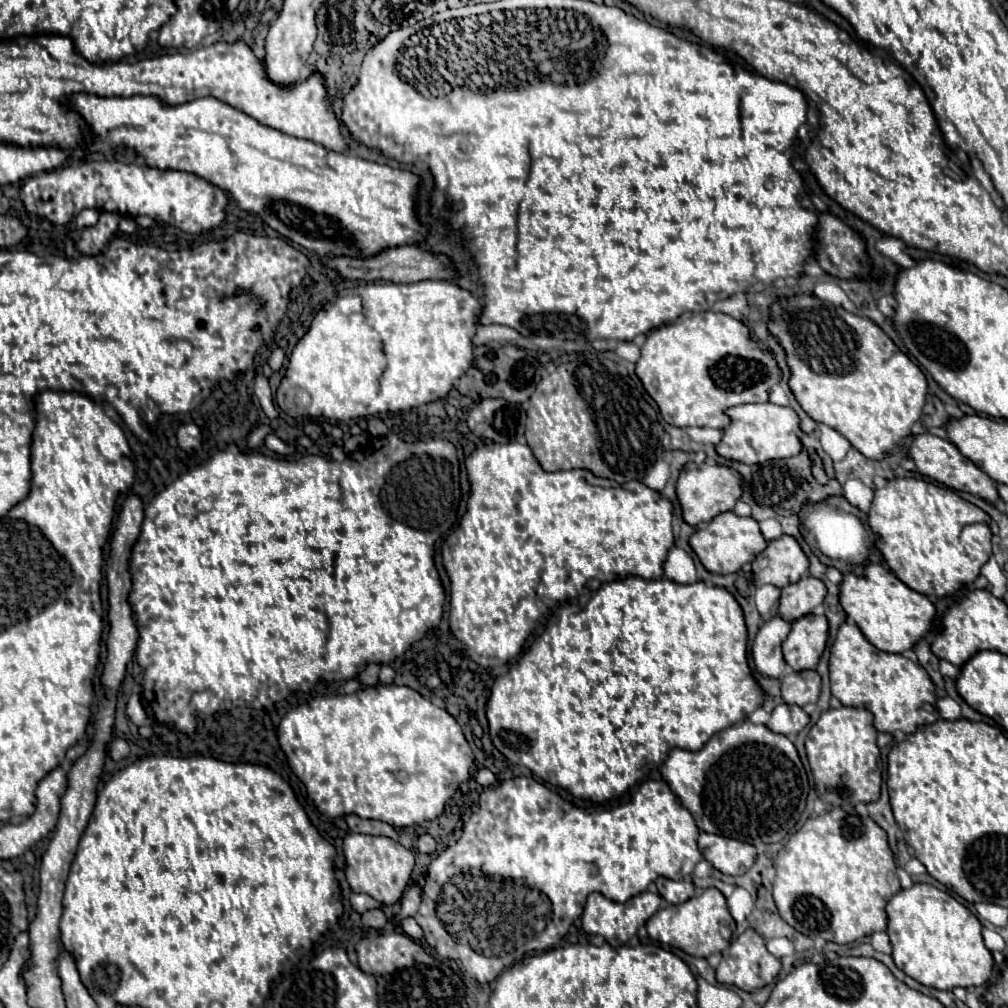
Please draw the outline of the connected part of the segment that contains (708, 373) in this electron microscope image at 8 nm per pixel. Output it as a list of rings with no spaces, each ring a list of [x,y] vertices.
[[[712,311],[650,331],[642,345],[642,357],[636,363],[636,375],[658,403],[666,423],[716,429],[730,425],[730,417],[724,413],[728,407],[768,401],[770,389],[782,379],[774,355],[752,341],[742,321]]]

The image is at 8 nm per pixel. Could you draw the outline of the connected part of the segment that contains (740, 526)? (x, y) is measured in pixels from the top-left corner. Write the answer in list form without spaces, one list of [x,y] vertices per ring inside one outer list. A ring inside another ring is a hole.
[[[732,511],[720,513],[710,523],[700,527],[692,537],[690,545],[696,551],[698,559],[710,573],[736,573],[746,563],[752,563],[760,551],[766,549],[766,539],[760,531],[760,525],[752,517],[740,517]]]

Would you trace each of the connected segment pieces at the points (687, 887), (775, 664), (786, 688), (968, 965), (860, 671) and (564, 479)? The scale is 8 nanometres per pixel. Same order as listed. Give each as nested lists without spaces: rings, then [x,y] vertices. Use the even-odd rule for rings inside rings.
[[[658,877],[656,879],[656,887],[658,887],[658,893],[668,901],[668,903],[684,903],[686,899],[690,899],[694,893],[696,893],[696,887],[692,881],[688,879],[682,879],[682,881],[670,881],[666,877]]]
[[[774,615],[770,621],[762,623],[752,645],[754,665],[762,675],[782,677],[782,671],[786,667],[782,655],[782,641],[788,637],[790,627],[792,623],[782,619],[780,615]]]
[[[814,669],[798,671],[782,677],[782,699],[788,705],[800,705],[816,703],[820,697],[820,675]]]
[[[916,883],[896,893],[888,901],[886,913],[894,963],[918,983],[952,991],[954,987],[978,987],[990,979],[994,959],[984,945],[982,923],[952,895],[932,885]]]
[[[844,623],[838,629],[838,637],[836,637],[836,641],[832,645],[832,653],[830,653],[830,687],[832,687],[832,695],[836,699],[840,699],[842,705],[864,707],[864,709],[872,711],[874,713],[874,727],[882,733],[894,733],[900,729],[906,735],[910,735],[918,727],[940,719],[938,709],[936,709],[934,683],[930,681],[924,667],[920,663],[906,659],[904,655],[884,653],[884,651],[876,649],[854,623]]]
[[[517,441],[500,443],[485,443],[472,453],[472,457],[466,459],[466,469],[472,485],[472,495],[468,501],[468,511],[462,517],[458,529],[444,539],[442,545],[442,561],[446,567],[446,573],[450,577],[450,627],[452,633],[456,635],[458,641],[462,641],[468,649],[468,657],[476,661],[482,667],[494,667],[494,665],[504,665],[512,657],[516,657],[522,649],[526,639],[532,635],[532,631],[538,625],[540,615],[548,607],[548,603],[560,603],[572,597],[580,597],[586,593],[596,593],[600,587],[600,569],[602,569],[602,583],[604,581],[618,581],[626,577],[644,577],[644,579],[662,579],[664,577],[664,561],[668,555],[668,549],[674,545],[674,533],[672,533],[672,503],[660,495],[654,489],[644,487],[640,493],[632,493],[626,489],[604,489],[590,485],[584,479],[586,469],[570,469],[570,471],[556,471],[556,473],[546,473],[536,457],[532,455],[527,443],[520,444]]]

